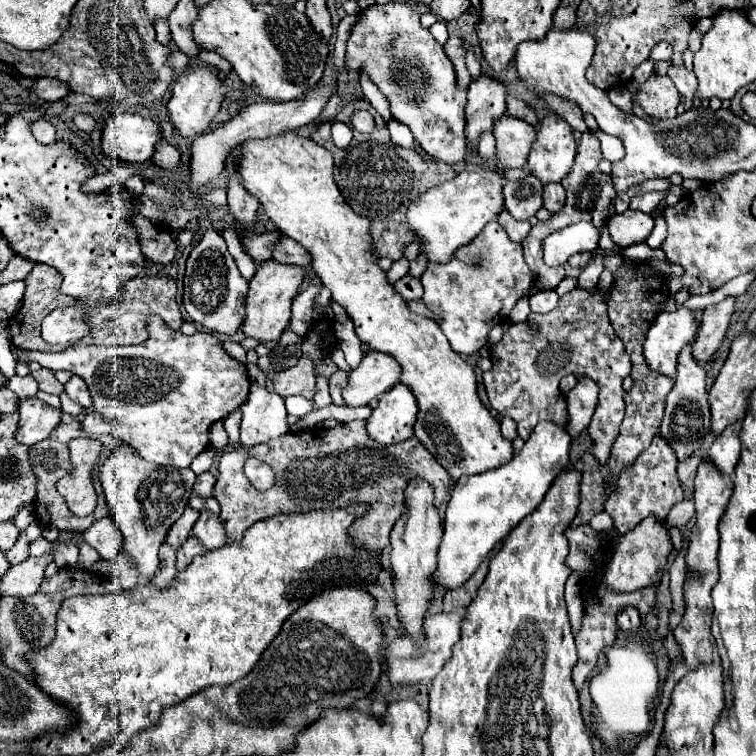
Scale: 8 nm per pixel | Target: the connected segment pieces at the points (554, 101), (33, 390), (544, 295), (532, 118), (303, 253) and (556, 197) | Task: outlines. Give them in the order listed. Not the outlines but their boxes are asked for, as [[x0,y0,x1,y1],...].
[[543,94,587,132],[9,374,39,398],[529,290,559,314],[507,96,541,126],[273,236,313,266],[543,182,565,214]]

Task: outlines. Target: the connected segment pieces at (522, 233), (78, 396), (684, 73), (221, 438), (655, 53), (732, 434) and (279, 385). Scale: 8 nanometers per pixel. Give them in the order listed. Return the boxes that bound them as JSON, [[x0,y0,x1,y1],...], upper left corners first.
[[497,210,531,242],[65,376,93,408],[669,66,697,104],[211,422,227,448],[651,42,671,62],[701,422,739,476],[273,356,315,398]]

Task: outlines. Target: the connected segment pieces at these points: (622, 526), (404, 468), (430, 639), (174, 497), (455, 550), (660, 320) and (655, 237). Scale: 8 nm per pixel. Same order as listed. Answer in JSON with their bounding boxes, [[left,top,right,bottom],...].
[[605,436,685,534],[213,420,451,554],[387,606,467,684],[99,446,195,584],[435,422,573,588],[643,288,701,376],[647,214,667,248]]

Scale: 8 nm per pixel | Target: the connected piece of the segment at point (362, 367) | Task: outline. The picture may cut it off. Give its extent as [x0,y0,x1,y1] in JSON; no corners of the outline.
[343,352,401,406]

